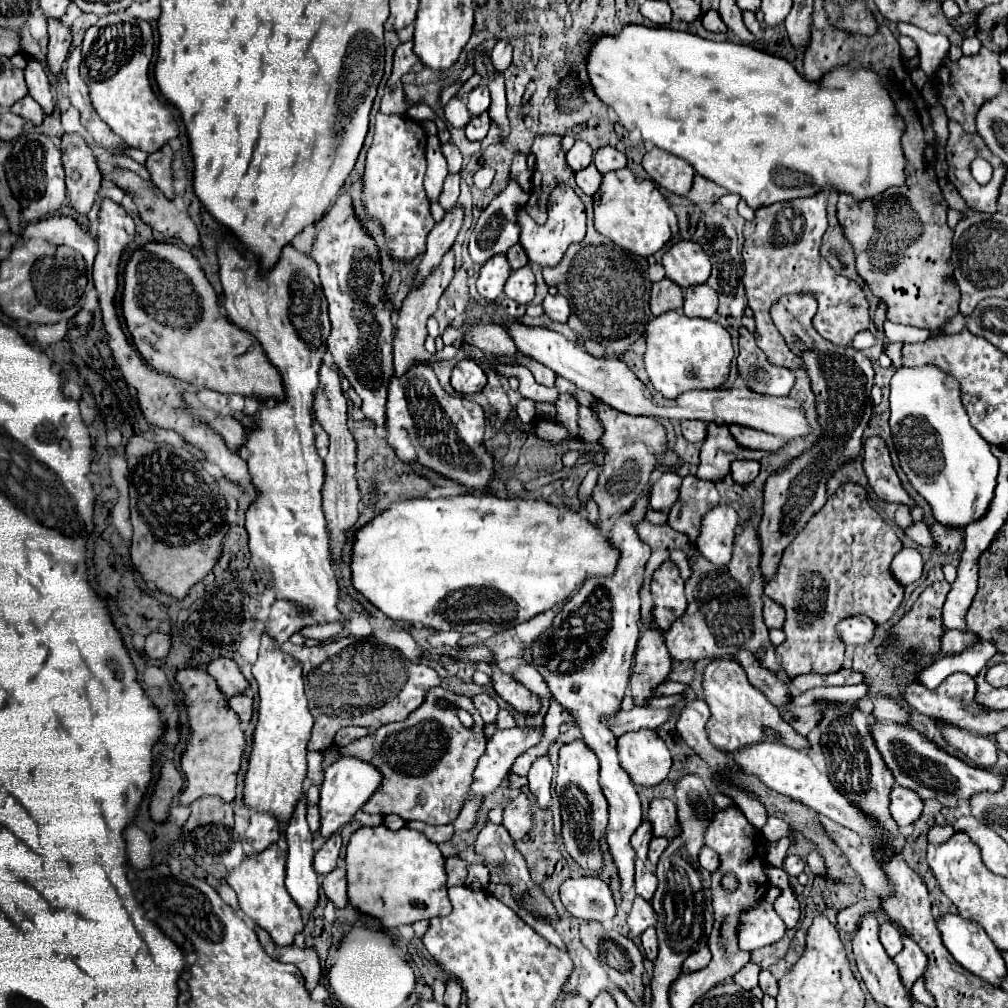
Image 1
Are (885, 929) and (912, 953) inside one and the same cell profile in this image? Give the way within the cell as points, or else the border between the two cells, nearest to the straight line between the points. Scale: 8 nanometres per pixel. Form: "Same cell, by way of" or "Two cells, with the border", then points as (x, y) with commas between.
Two cells, with the border (893, 958), (896, 955), (898, 955), (903, 949), (902, 935), (899, 935), (898, 928)

